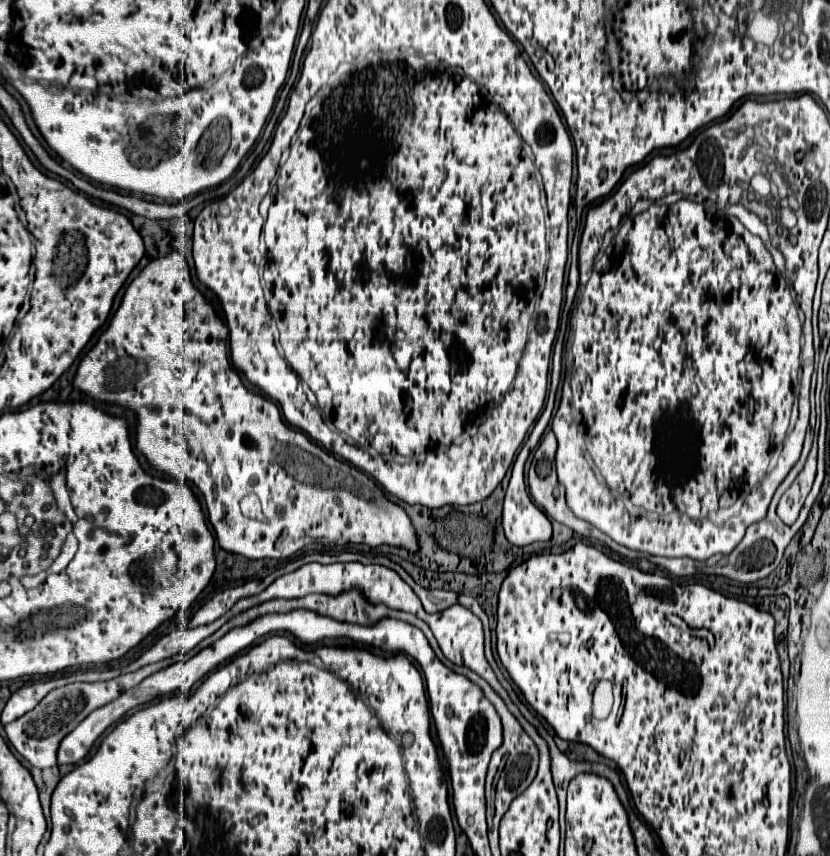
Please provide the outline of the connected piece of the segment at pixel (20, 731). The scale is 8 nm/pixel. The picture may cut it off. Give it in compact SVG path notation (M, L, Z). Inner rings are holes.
M148 665L134 671L134 673L126 673L120 677L114 677L110 681L96 681L96 683L68 683L64 687L58 687L54 691L50 691L46 695L46 699L42 699L32 711L28 711L26 715L18 717L12 723L4 725L4 731L8 735L8 741L14 745L14 749L26 759L30 761L34 767L38 769L48 769L56 765L56 751L60 741L84 719L88 717L94 709L114 701L118 695L122 695L124 691L132 689L134 685L138 685L142 679L148 677Z

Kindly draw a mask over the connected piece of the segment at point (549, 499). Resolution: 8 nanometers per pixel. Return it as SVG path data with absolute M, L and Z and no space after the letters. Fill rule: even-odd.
M546 431L542 437L538 449L534 451L534 459L528 471L528 485L530 485L530 495L534 503L544 509L544 513L558 523L568 525L572 531L576 531L582 537L588 537L592 531L592 525L584 523L584 519L578 519L570 507L566 505L564 497L564 487L558 483L556 477L556 455L558 441L552 431Z

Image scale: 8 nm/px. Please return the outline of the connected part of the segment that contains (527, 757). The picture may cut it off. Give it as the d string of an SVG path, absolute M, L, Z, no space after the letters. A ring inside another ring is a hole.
M468 669L466 677L470 681L476 681L482 691L488 695L488 699L494 703L498 715L502 717L502 725L504 725L504 743L502 747L492 755L492 761L490 761L490 769L488 769L488 777L486 777L486 791L492 793L494 797L494 805L490 805L490 817L488 823L494 825L492 831L496 831L496 825L498 821L502 819L502 815L508 811L512 799L516 799L528 785L530 785L530 779L536 777L536 765L538 765L538 749L534 745L534 741L528 737L528 733L520 727L520 723L516 721L516 717L508 711L508 707L504 705L504 701L500 699L500 695L480 677L480 675L474 675L474 671Z

